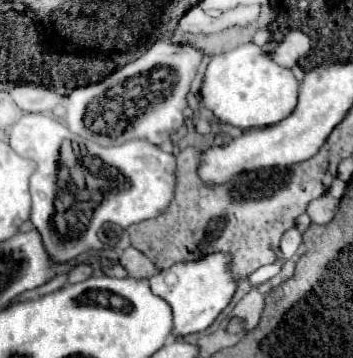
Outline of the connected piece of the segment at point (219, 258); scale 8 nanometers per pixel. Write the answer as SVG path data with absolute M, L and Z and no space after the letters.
M213 253L201 261L175 263L171 269L159 271L149 279L151 291L165 299L173 309L173 333L171 339L185 337L191 333L201 333L213 325L217 315L229 305L237 283L229 277L231 257L225 253Z

